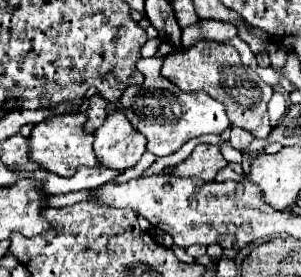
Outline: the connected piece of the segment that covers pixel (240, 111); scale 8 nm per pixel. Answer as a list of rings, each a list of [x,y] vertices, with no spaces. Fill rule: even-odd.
[[[208,39],[196,41],[188,49],[166,55],[164,65],[162,65],[162,75],[186,93],[206,91],[210,97],[224,103],[230,123],[250,131],[254,137],[264,139],[272,131],[266,105],[268,105],[274,89],[270,85],[266,85],[252,69],[242,67],[238,51],[232,45],[216,43],[216,41],[208,41]]]

